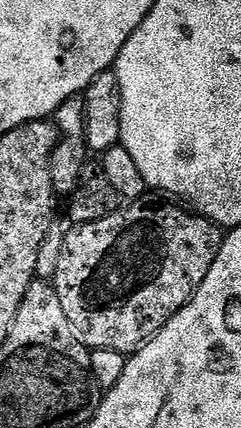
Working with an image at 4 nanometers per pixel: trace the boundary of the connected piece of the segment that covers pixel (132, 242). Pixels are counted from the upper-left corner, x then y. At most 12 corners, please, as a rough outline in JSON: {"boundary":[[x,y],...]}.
{"boundary":[[175,202],[73,226],[54,286],[89,349],[139,351],[224,244]]}

